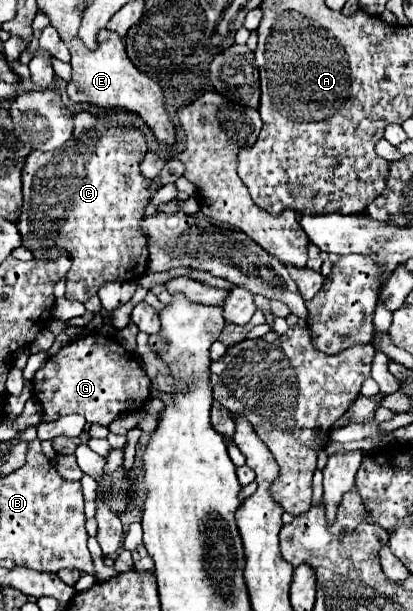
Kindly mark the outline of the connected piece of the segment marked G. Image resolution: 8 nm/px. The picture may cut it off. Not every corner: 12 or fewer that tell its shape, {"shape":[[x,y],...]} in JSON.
{"shape":[[112,337],[66,343],[34,375],[42,419],[140,411],[142,365]]}

